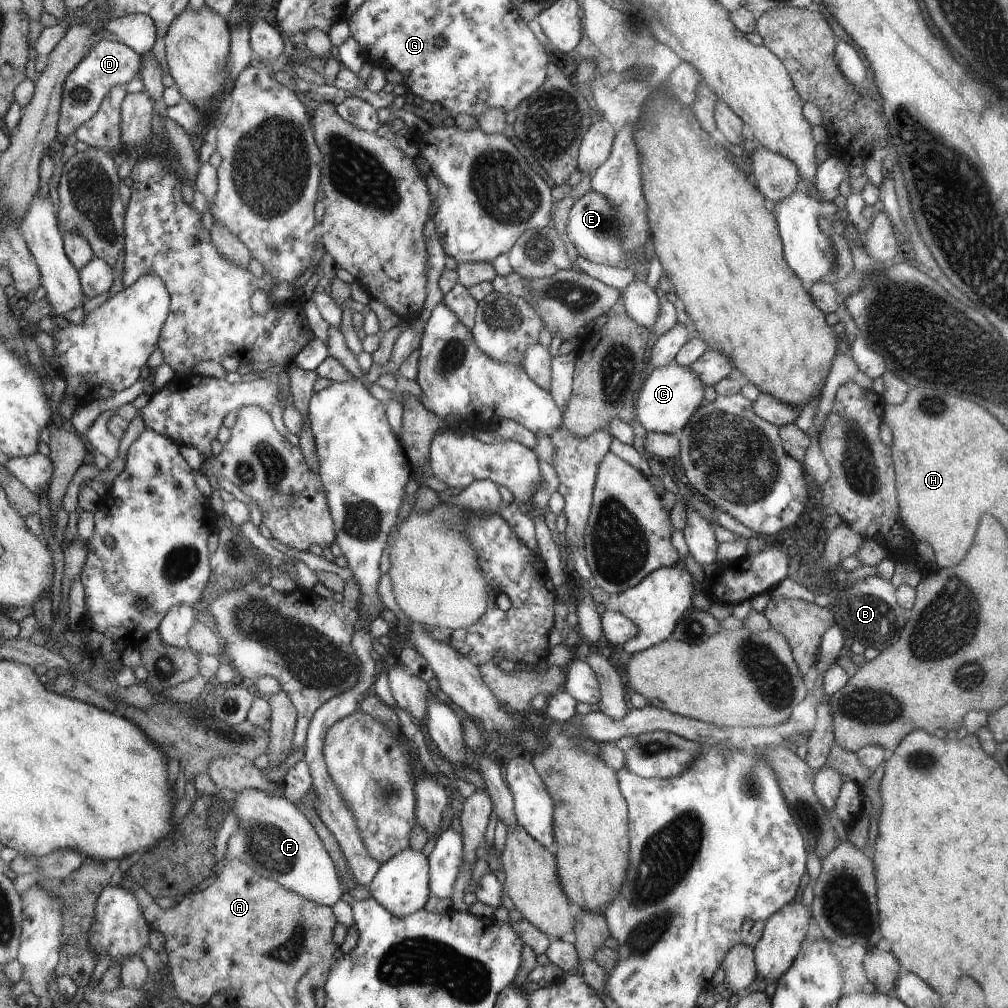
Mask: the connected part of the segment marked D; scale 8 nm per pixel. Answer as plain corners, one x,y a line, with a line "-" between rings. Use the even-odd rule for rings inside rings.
101,40
81,64
67,77
63,87
62,111
58,122
61,134
68,138
99,112
114,86
124,86
142,72
142,55
121,41

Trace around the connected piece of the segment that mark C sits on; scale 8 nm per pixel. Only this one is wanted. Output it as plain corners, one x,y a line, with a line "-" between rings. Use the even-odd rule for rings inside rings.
673,362
649,368
646,377
634,402
634,418
647,433
673,435
674,432
681,431
689,422
691,415
705,402
703,399
705,385
702,380
699,380
689,367
682,367

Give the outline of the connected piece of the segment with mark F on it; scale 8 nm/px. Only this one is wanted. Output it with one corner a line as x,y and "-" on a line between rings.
246,788
236,793
238,795
231,811
239,819
239,828
233,832
229,839
228,849
225,853
226,862
233,859
245,861
255,869
259,876
267,877
282,885
283,888
299,893
315,904
327,905
332,908
343,892
342,885
333,869
331,858
323,849
321,840
301,811
285,797
270,795
261,789

